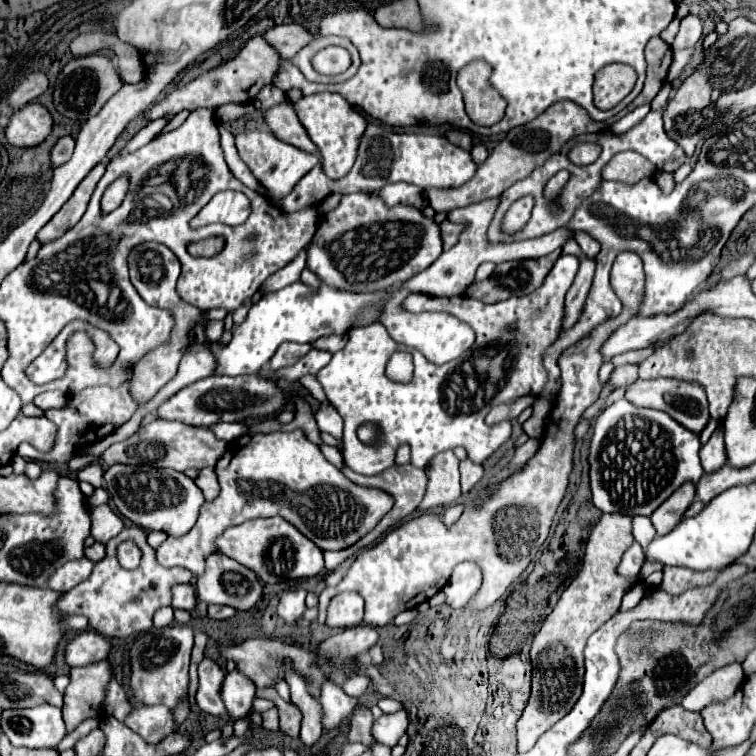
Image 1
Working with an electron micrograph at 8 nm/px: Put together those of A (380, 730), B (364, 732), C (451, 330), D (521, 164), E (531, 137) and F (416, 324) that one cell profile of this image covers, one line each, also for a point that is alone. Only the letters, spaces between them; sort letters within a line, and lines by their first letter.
A
B
C F
D E

